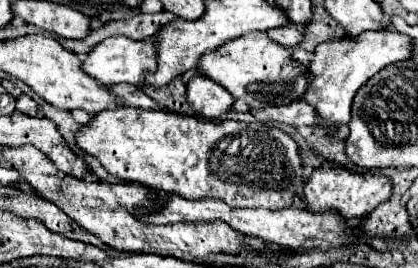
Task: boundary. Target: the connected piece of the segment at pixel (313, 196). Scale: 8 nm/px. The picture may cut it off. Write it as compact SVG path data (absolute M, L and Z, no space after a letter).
M319 167L311 173L309 181L305 183L303 197L309 203L309 211L337 211L347 221L367 217L377 205L389 201L391 197L391 179L385 175L375 173L353 173L345 167Z

